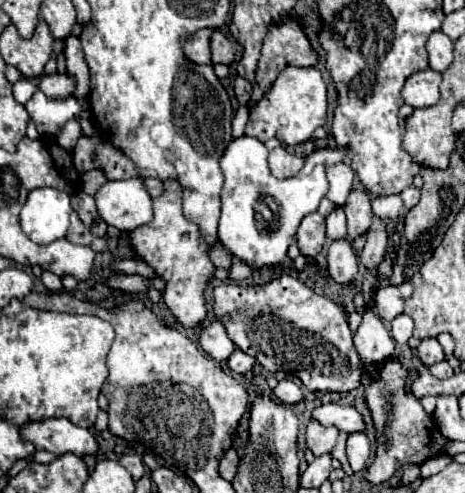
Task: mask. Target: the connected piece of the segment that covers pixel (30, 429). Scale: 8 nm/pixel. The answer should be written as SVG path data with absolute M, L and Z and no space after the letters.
M46 418L42 422L26 422L18 428L24 442L34 444L36 450L54 454L72 452L76 456L94 454L98 450L96 438L66 418Z

